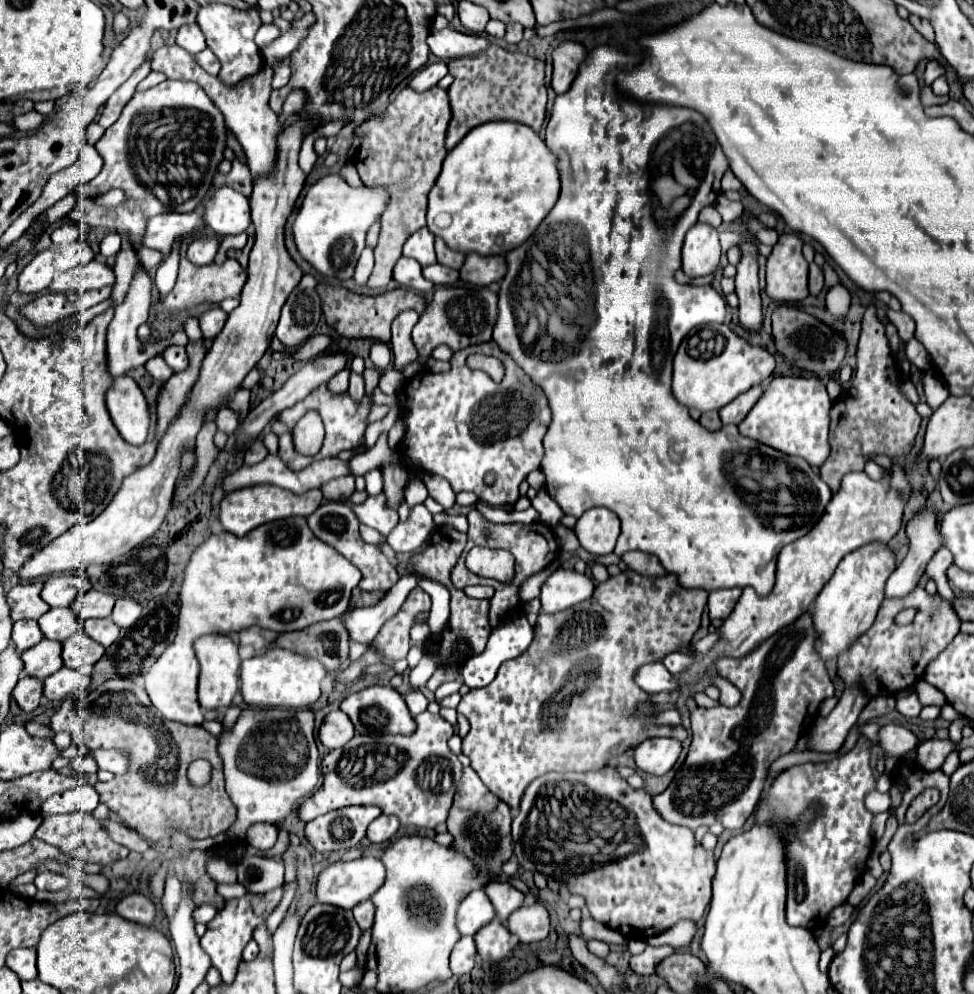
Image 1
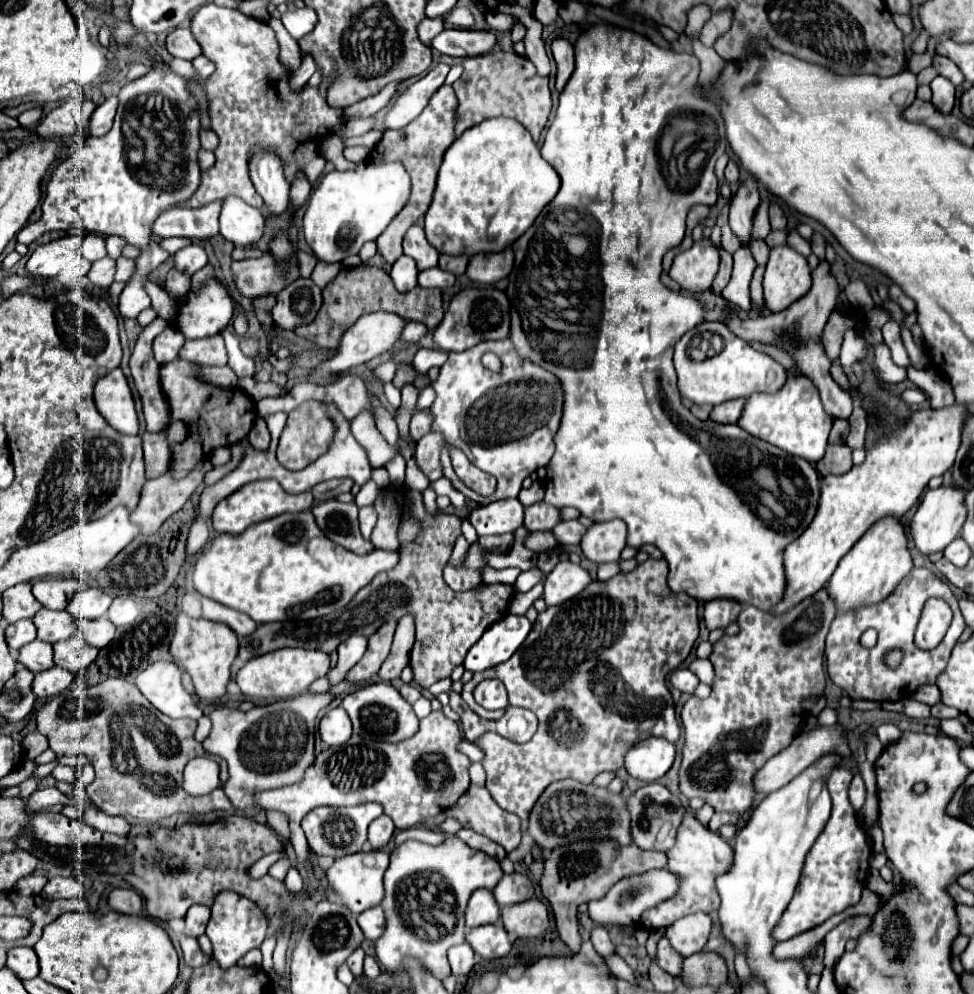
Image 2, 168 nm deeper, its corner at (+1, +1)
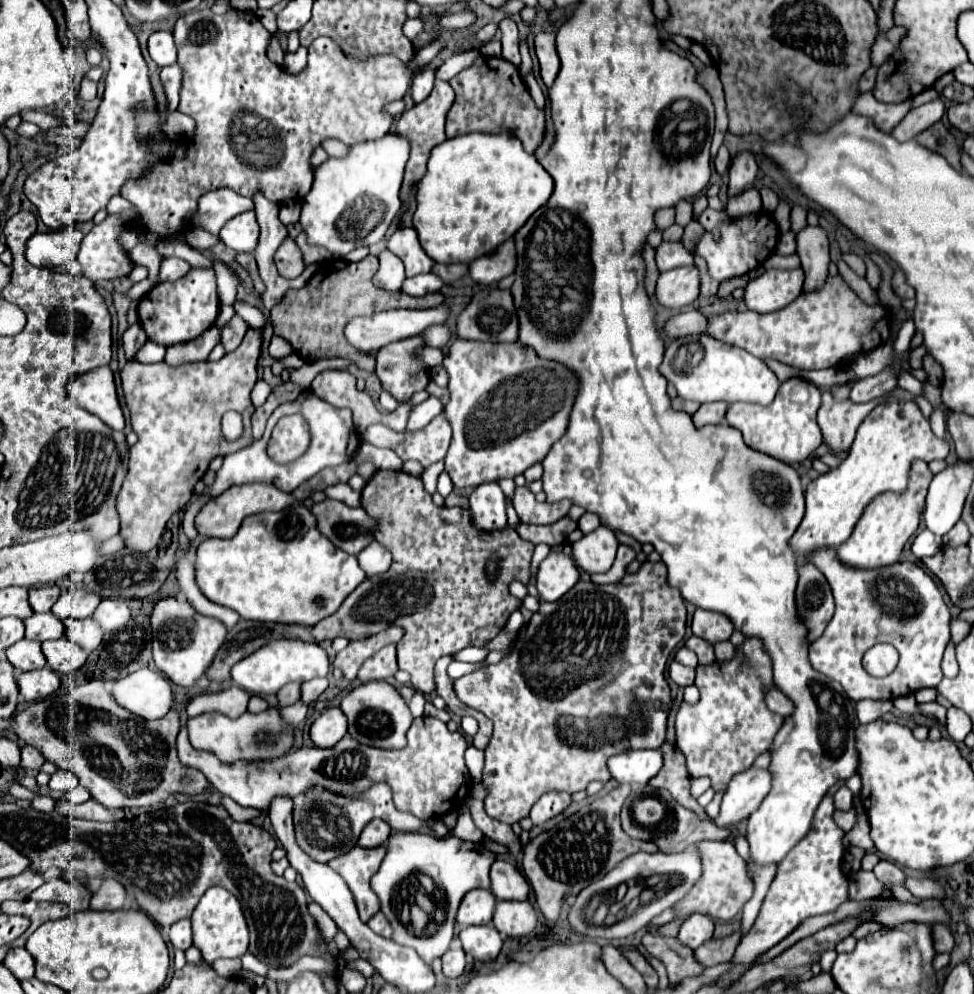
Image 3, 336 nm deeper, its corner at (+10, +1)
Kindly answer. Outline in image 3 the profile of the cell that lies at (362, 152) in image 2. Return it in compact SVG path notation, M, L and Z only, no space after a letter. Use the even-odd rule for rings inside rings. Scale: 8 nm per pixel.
M328 139L326 143L322 143L322 147L330 157L346 157L348 155L348 147L338 139L334 139L334 141Z

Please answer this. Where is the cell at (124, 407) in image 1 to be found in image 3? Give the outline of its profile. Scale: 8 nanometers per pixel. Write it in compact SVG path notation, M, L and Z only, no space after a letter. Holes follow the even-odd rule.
M98 367L78 375L70 387L70 397L92 415L100 417L114 431L124 429L124 415L118 403L114 375L110 367Z

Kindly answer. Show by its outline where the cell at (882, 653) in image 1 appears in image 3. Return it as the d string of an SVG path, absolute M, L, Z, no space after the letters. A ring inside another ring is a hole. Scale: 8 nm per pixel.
M818 551L818 555L814 555L814 565L828 579L836 601L836 611L826 631L810 645L808 653L810 665L818 673L838 681L852 701L892 699L892 697L896 699L924 687L936 687L942 681L944 675L940 663L944 649L950 641L950 611L942 599L938 585L922 567L918 567L916 563L894 563L894 567L884 567L878 571L850 571L842 567L842 563L838 563L836 551ZM876 643L890 643L898 649L900 653L898 667L884 679L862 681L862 655Z

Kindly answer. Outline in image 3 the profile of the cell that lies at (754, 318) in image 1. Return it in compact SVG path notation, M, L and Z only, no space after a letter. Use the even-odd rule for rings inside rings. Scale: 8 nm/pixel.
M742 153L738 155L728 171L728 195L734 197L742 191L746 191L748 187L752 187L754 179L758 175L758 165L754 155L750 153Z

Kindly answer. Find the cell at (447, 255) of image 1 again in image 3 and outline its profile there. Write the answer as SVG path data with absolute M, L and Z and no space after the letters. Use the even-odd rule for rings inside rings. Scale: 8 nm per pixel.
M436 263L436 265L432 267L432 271L434 271L444 283L452 283L452 281L458 281L462 275L468 273L468 265L466 265L466 263L450 263L450 265Z

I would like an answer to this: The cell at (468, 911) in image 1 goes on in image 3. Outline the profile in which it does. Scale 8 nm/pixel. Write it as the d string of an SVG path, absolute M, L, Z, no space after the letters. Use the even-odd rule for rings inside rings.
M490 889L468 891L460 903L456 921L460 927L488 925L494 915L494 905L496 905L496 899L494 895L490 895Z

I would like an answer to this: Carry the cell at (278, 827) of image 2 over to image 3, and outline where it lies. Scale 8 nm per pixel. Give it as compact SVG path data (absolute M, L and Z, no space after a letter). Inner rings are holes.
M222 797L222 805L226 807L226 811L236 819L236 821L254 821L260 817L258 809L250 809L250 807L242 807L238 803L234 803L232 799Z

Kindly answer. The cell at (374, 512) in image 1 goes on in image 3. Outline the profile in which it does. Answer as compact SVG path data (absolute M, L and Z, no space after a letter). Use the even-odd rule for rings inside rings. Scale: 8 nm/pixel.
M372 541L368 547L364 547L358 553L358 563L366 571L368 577L370 575L380 575L380 573L388 571L388 567L392 563L392 555L390 555L390 551L382 543Z

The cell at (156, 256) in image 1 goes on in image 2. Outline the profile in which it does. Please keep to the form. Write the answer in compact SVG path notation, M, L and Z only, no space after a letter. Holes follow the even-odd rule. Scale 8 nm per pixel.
M169 237L169 239L163 239L163 241L161 241L161 247L167 249L171 255L175 255L179 249L183 249L183 247L191 245L191 243L193 243L193 241L187 239L187 237Z

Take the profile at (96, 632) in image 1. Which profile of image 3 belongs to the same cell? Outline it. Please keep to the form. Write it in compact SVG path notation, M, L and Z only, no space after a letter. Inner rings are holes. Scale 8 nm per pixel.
M64 619L66 637L80 645L86 653L94 651L102 641L102 629L94 619Z

